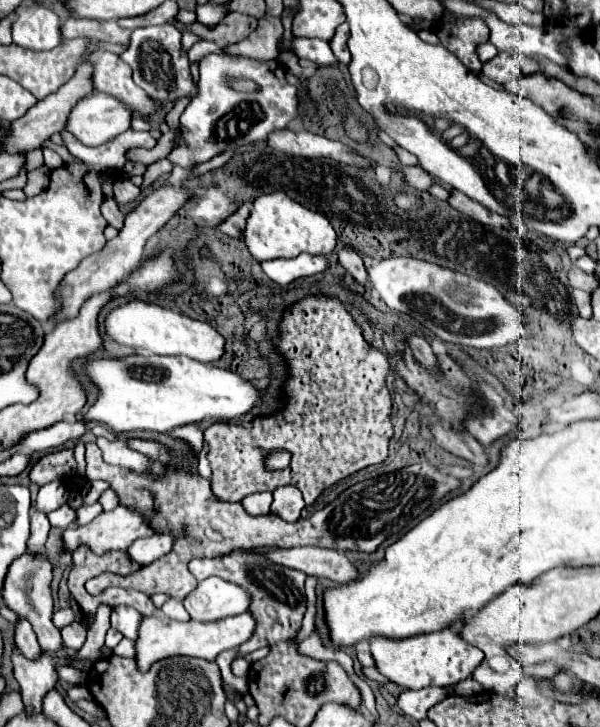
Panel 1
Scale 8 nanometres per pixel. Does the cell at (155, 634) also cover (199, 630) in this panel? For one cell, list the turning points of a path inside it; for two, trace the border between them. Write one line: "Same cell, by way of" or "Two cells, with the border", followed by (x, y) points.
Same cell, by way of (177, 633)

